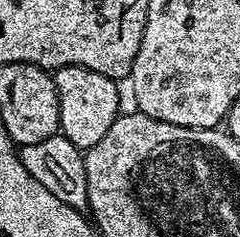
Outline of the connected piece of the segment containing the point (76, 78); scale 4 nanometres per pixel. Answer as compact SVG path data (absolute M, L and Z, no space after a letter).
M76 65L54 70L53 76L57 87L61 136L84 151L101 143L101 139L105 139L105 134L109 132L109 127L113 127L113 123L121 116L116 78L97 75L97 71Z

